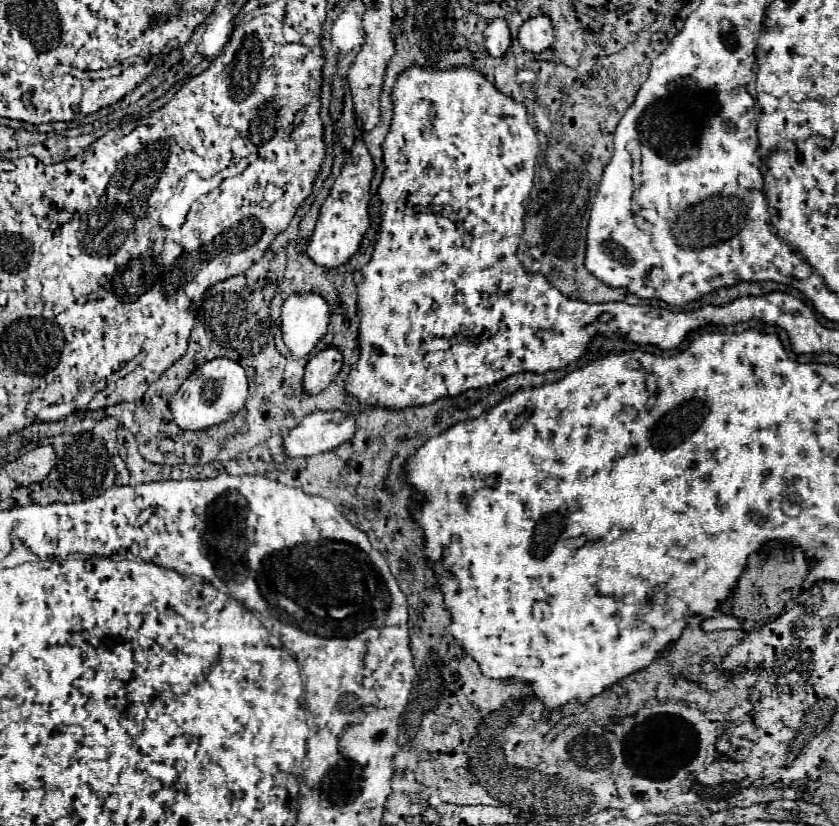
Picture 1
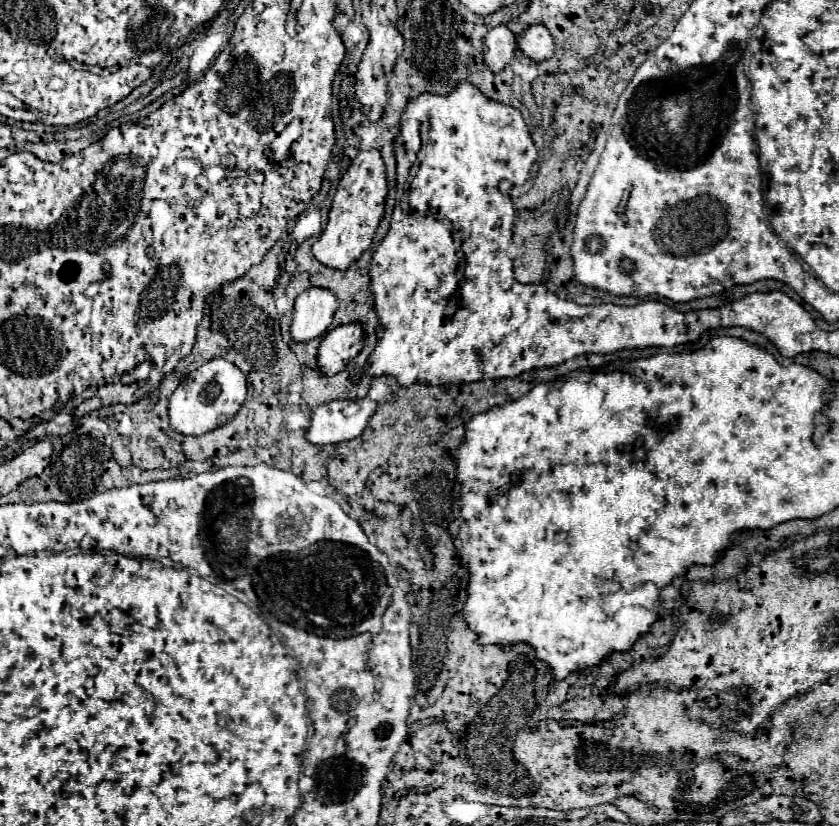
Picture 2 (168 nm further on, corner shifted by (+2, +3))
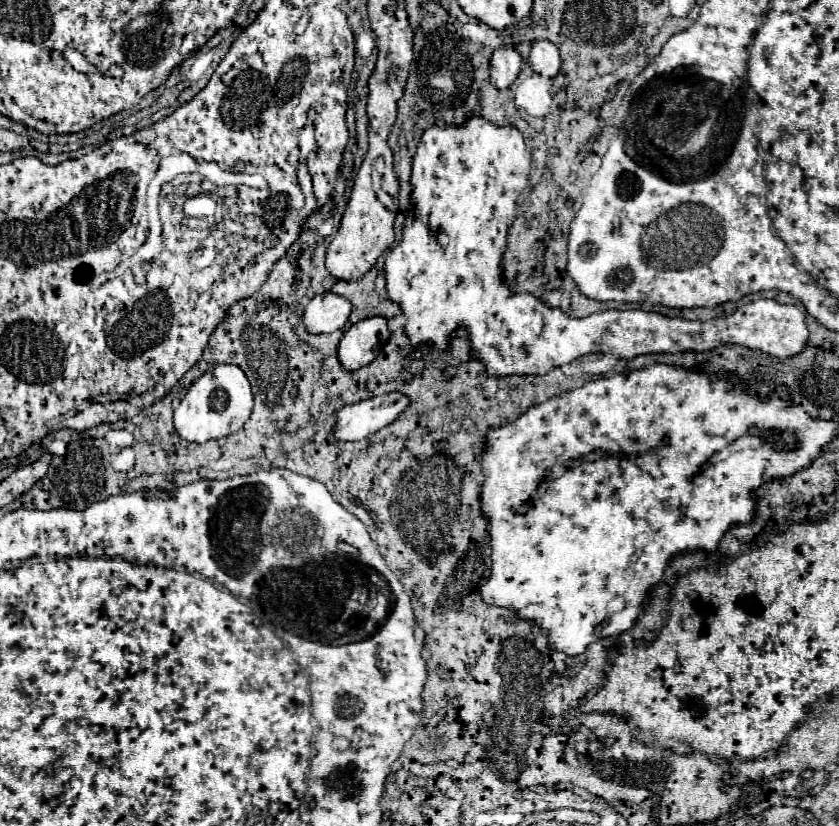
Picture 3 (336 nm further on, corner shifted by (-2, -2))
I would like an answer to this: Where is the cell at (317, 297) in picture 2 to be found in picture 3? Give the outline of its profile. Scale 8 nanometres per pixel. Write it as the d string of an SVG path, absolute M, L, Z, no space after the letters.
M322 293L310 299L304 309L304 325L306 331L312 335L318 333L334 333L344 327L352 311L352 305L336 295L336 293Z

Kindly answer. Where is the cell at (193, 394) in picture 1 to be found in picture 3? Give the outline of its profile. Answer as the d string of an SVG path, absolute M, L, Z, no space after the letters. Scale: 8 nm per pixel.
M216 365L212 371L204 373L190 385L188 393L174 411L174 427L182 439L192 443L206 443L210 439L220 439L238 431L248 421L252 405L254 399L244 371L236 365Z

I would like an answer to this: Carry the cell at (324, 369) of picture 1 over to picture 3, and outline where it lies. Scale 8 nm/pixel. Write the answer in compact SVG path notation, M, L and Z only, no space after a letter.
M372 317L354 323L348 331L344 331L338 345L338 361L346 371L356 371L380 353L380 347L388 341L388 327L384 319Z

